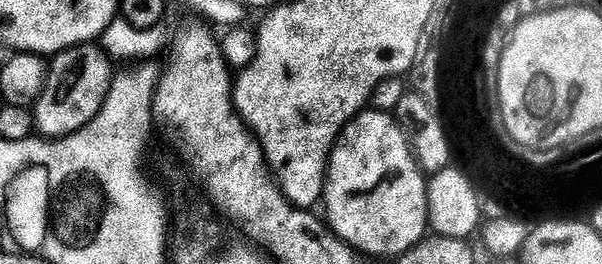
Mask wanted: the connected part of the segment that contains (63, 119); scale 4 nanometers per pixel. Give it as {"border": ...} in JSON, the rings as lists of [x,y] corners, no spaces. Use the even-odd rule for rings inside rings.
{"border":[[[81,45],[61,51],[51,60],[44,89],[34,103],[34,127],[49,140],[62,139],[82,129],[100,112],[112,88],[113,60],[99,46]]]}

